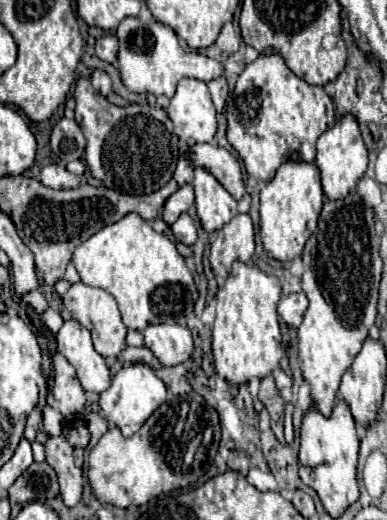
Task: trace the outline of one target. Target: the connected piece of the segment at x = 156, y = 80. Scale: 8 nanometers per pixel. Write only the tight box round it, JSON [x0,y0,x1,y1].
[116,18,222,98]

